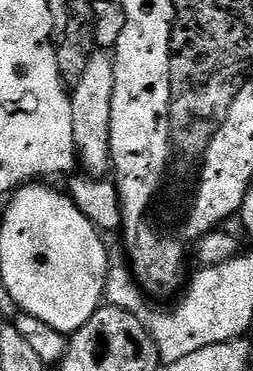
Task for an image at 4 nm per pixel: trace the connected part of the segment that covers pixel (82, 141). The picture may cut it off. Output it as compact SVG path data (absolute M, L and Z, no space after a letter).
M95 51L79 80L73 85L71 112L74 121L74 144L78 166L87 177L103 178L112 170L110 148L110 116L113 114L113 57L105 51Z

